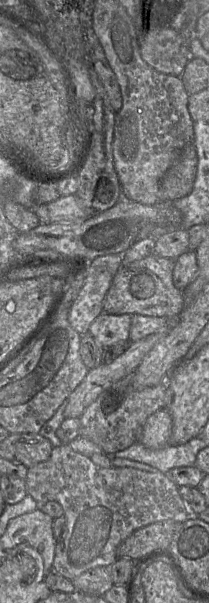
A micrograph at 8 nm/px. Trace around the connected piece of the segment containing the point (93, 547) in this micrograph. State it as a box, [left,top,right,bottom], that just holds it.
[26,444,192,581]

